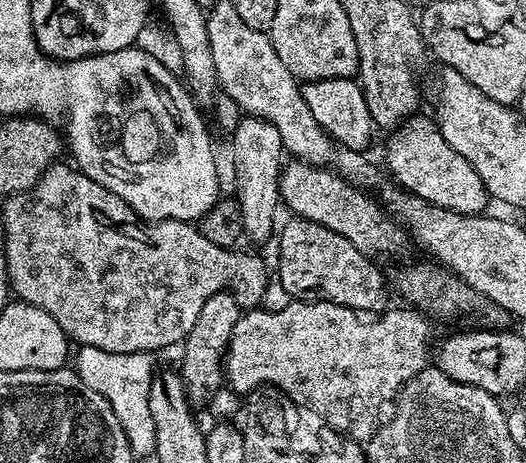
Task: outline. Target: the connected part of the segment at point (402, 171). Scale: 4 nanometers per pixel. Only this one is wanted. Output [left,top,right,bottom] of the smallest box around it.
[386,115,488,215]

